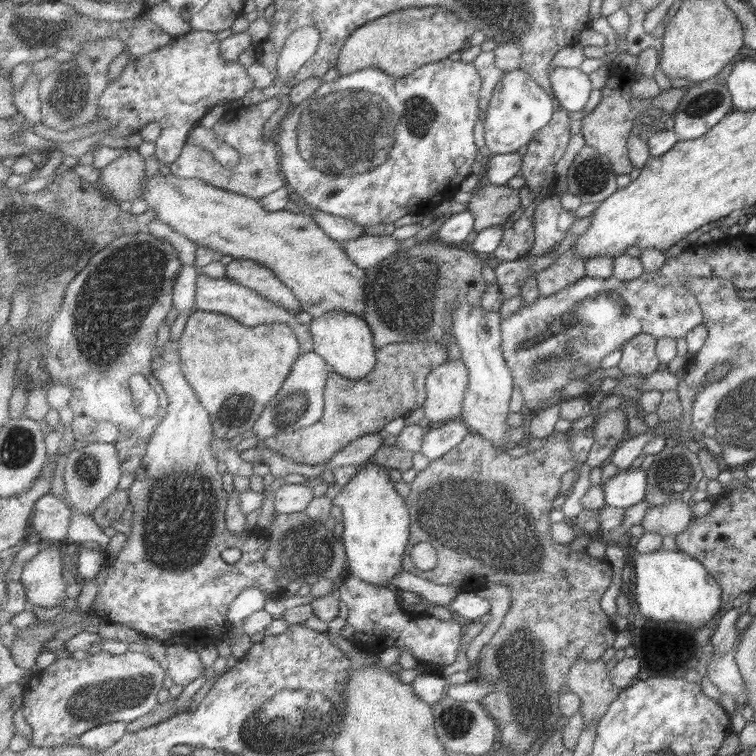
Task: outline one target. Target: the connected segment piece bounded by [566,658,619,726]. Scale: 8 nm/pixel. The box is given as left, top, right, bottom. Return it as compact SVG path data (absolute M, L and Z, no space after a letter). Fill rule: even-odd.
M576 658L567 675L566 686L579 697L583 726L597 724L610 702L617 696L618 689L609 682L608 670L603 660L586 662Z

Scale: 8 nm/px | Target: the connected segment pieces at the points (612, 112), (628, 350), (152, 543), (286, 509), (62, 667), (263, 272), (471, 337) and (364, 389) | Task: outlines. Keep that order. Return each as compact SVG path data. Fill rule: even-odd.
M611 65L610 74L605 80L601 90L601 100L591 112L585 114L581 119L580 134L584 139L584 144L593 147L599 154L607 157L615 175L628 174L632 164L628 157L627 139L632 124L646 124L646 110L648 108L659 108L665 116L671 114L679 101L683 98L683 93L687 91L687 86L661 90L659 94L651 98L633 97L630 91L631 84L637 80L637 76L619 66Z
M649 334L633 336L623 344L621 357L617 363L625 377L631 375L647 376L658 371L659 359L655 355L656 339Z
M172 340L165 343L163 350L154 358L153 364L151 365L153 365L154 376L161 382L161 384L163 384L163 388L165 388L167 394L169 394L169 402L171 402L171 406L169 406L169 414L167 414L167 418L165 418L163 424L157 428L157 434L155 434L153 440L150 441L148 452L144 457L142 466L139 467L139 470L136 472L135 479L129 488L130 503L133 505L134 509L134 518L130 524L132 527L130 535L127 537L127 540L124 542L118 555L115 557L109 556L107 558L107 564L103 566L101 573L99 573L94 579L85 579L81 576L77 566L73 566L71 572L77 582L82 583L83 585L94 583L101 588L99 589L97 598L91 606L94 611L94 617L98 620L107 618L113 623L125 624L138 630L142 637L149 636L159 638L173 645L192 645L195 640L199 640L199 642L217 642L217 640L221 640L221 638L224 638L222 640L226 640L230 635L230 620L228 619L228 612L231 603L233 603L245 589L253 586L263 589L263 591L267 592L269 598L282 596L285 588L277 586L277 580L279 580L279 577L283 577L284 574L283 572L273 570L271 566L267 566L266 552L267 549L271 547L271 539L267 536L253 535L253 550L255 550L253 556L241 556L241 560L233 565L228 564L223 558L221 558L221 554L223 554L225 548L231 548L231 546L237 545L233 544L233 542L229 542L229 540L233 538L231 532L225 534L225 532L227 532L227 526L225 526L225 522L227 522L227 520L225 520L225 512L227 512L227 497L229 494L227 494L225 488L223 488L222 473L219 473L219 470L217 470L217 466L219 466L220 462L211 451L212 441L217 439L217 436L214 434L214 425L212 424L210 413L207 411L207 408L201 404L198 394L195 394L193 386L191 386L189 380L185 378L186 373L183 373L182 370L182 359L178 350L178 344L173 343Z
M305 483L297 484L283 484L275 492L275 504L276 504L276 513L280 514L294 514L297 512L304 512L309 507L309 503L314 499L314 487L309 488Z
M101 649L96 654L88 654L86 660L61 655L50 667L35 673L25 685L22 714L32 728L32 744L43 748L58 747L76 742L81 735L100 724L130 722L147 716L163 704L163 700L159 700L159 692L163 692L163 680L167 674L168 669L147 652L129 651L126 655L115 655Z
M235 259L226 265L227 276L237 283L255 289L267 300L289 312L301 312L301 301L267 265L251 259Z
M459 304L453 314L453 332L462 353L462 359L470 371L470 388L464 401L461 420L472 433L487 438L496 448L504 449L509 426L507 414L513 396L514 377L503 350L501 311L475 308L471 304Z
M429 340L429 342L403 342L390 344L378 348L377 356L379 362L377 363L374 372L361 380L351 380L342 376L337 372L332 371L328 377L328 384L325 392L325 413L319 423L313 424L307 428L289 430L282 432L280 435L265 439L261 443L263 446L275 450L278 454L285 456L288 460L299 462L301 464L327 464L333 456L337 456L339 452L343 451L351 442L358 440L360 437L383 433L383 428L387 426L388 422L395 420L395 418L409 415L412 411L424 407L427 401L426 383L431 372L435 368L447 363L447 356L449 350L445 344Z

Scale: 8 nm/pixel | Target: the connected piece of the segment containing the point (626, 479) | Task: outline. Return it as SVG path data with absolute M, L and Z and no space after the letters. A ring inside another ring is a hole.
M640 468L618 472L601 485L604 504L623 510L641 502L645 488L645 471Z

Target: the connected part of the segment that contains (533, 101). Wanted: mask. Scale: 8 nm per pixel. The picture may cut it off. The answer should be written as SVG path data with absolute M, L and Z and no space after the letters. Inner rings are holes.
M521 68L506 73L495 89L483 124L485 144L490 152L509 154L517 152L521 146L528 146L541 128L550 122L555 105L553 98L531 78L530 73Z

